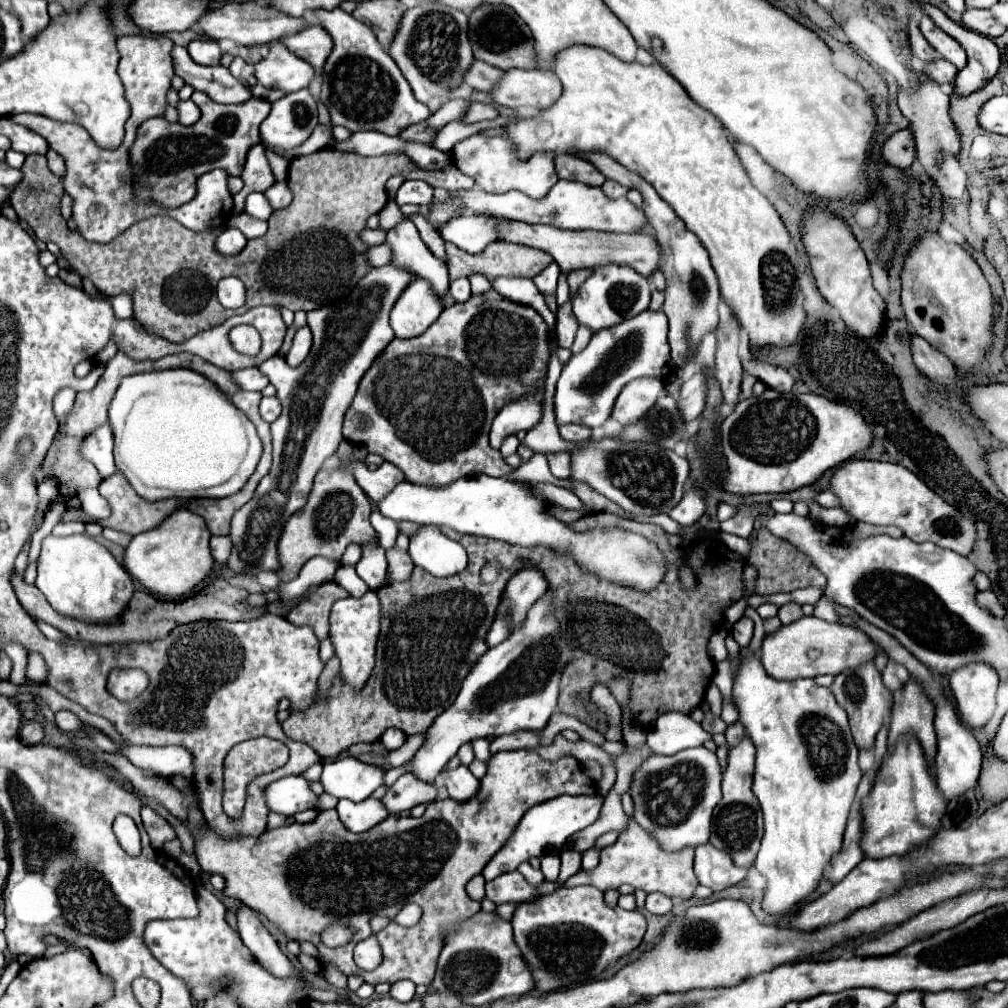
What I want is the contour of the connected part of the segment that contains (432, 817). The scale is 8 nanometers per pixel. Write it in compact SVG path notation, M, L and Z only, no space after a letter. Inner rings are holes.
M509 750L509 752L497 752L489 760L489 770L481 780L481 790L477 798L473 798L471 802L459 804L451 798L433 802L421 818L389 816L387 820L379 822L377 826L361 834L349 832L341 824L337 810L323 810L309 824L287 824L275 830L267 830L259 838L241 838L233 842L219 838L215 830L209 828L195 836L195 854L199 858L203 872L221 874L225 878L227 882L223 890L225 896L231 896L247 904L249 908L261 912L287 938L313 942L319 948L323 960L333 962L343 974L347 976L361 974L363 980L373 986L379 982L393 984L397 980L431 984L439 950L443 944L443 934L447 930L457 928L465 918L481 910L481 902L475 902L467 896L465 884L473 876L481 874L485 864L509 840L515 826L531 806L563 794L589 794L589 796L597 794L597 784L583 772L575 756L565 756L557 762L547 762L537 754L537 750ZM407 902L415 902L423 910L421 920L413 928L403 928L393 920L395 914ZM373 916L385 916L389 918L389 924L383 930L373 932L369 926ZM335 922L341 922L347 928L351 928L353 938L345 946L327 948L321 942L321 932ZM371 934L375 934L381 944L383 962L373 972L365 972L359 970L357 964L353 962L353 948L357 942L369 938Z

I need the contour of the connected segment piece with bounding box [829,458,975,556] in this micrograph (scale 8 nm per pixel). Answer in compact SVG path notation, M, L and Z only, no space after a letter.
M853 458L833 472L829 484L831 492L839 498L841 508L857 522L875 526L897 526L913 542L933 542L963 556L967 556L975 544L973 522L965 520L951 504L939 498L903 466Z

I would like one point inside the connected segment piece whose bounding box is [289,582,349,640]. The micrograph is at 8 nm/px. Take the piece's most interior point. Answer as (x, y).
(314, 611)

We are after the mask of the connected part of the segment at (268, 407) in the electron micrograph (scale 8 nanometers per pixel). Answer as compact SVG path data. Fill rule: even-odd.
M273 396L273 398L263 398L261 400L261 416L267 422L275 422L281 414L281 402Z

